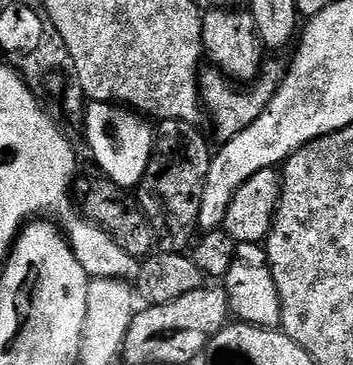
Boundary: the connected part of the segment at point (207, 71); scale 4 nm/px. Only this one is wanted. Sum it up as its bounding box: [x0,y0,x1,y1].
[199,60,284,143]

